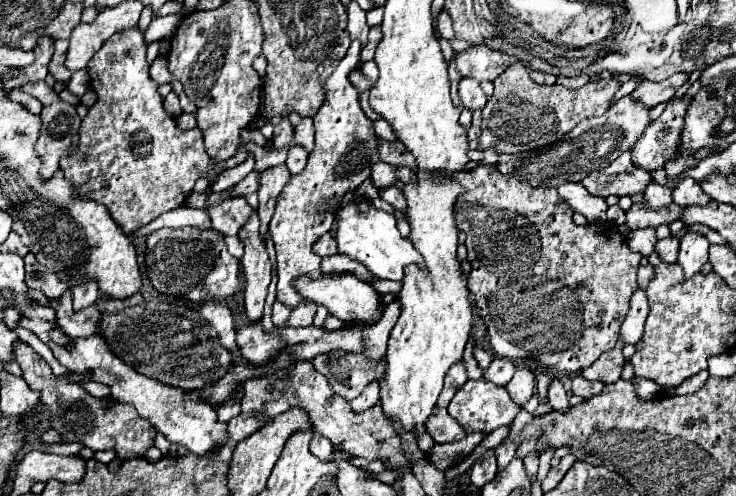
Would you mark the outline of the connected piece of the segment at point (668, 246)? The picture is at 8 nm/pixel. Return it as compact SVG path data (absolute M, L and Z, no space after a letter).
M668 237L656 243L656 255L664 261L664 263L676 263L678 257L678 239L676 237Z

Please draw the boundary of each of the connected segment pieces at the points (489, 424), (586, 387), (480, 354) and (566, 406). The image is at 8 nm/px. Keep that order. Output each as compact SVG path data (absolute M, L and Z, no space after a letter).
M468 379L458 393L454 395L454 399L448 405L448 413L458 421L458 425L464 427L466 433L474 433L474 431L482 431L484 435L496 431L498 427L512 427L514 417L520 413L520 405L516 405L506 387L500 387L496 383L490 383L486 379Z
M582 375L572 377L572 391L574 391L574 395L580 395L580 397L586 397L588 399L588 397L600 393L602 389L604 389L604 383L602 381L588 381Z
M476 346L476 349L474 349L474 359L478 361L478 367L480 367L482 371L486 371L486 369L490 367L492 359L494 359L494 353L490 353L490 351L486 351L486 349Z
M556 379L550 389L548 389L548 403L552 405L554 411L570 411L570 401L566 395L566 389L560 379Z

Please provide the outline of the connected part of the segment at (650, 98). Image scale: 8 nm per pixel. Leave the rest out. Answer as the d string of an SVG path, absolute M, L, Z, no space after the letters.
M676 73L672 75L670 79L666 81L660 81L660 83L652 83L652 81L642 81L642 85L632 93L632 97L636 101L642 101L644 105L652 107L652 105L658 105L658 103L666 103L670 101L676 91L688 81L688 75L686 73Z

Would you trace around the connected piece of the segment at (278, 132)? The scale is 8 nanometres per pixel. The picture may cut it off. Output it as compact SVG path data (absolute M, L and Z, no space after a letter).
M284 117L284 119L274 127L274 147L276 147L276 149L282 149L284 145L290 143L292 135L294 135L294 129L292 129L290 121Z

